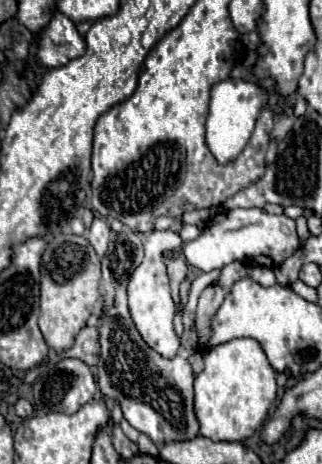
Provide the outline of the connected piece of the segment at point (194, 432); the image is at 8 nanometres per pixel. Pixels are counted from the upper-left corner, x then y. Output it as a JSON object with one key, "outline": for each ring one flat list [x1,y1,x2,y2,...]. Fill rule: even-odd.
{"outline":[[120,231,114,235,106,255,102,257,102,319,100,319,100,363,98,363,98,383,106,397,120,401,124,419,148,435,154,443,164,445,172,441,190,441,200,435,200,425,194,415,194,373,188,357,197,350,197,335,194,335,194,311,202,289,220,275,220,269,210,273,200,273,190,287,188,303,182,311,184,331,180,338,180,349,176,357,164,359,150,349,138,335,126,299,126,283,132,271,142,263,144,249,142,237,134,231],[146,377,146,385,144,385],[172,387,172,389,170,389]]}

